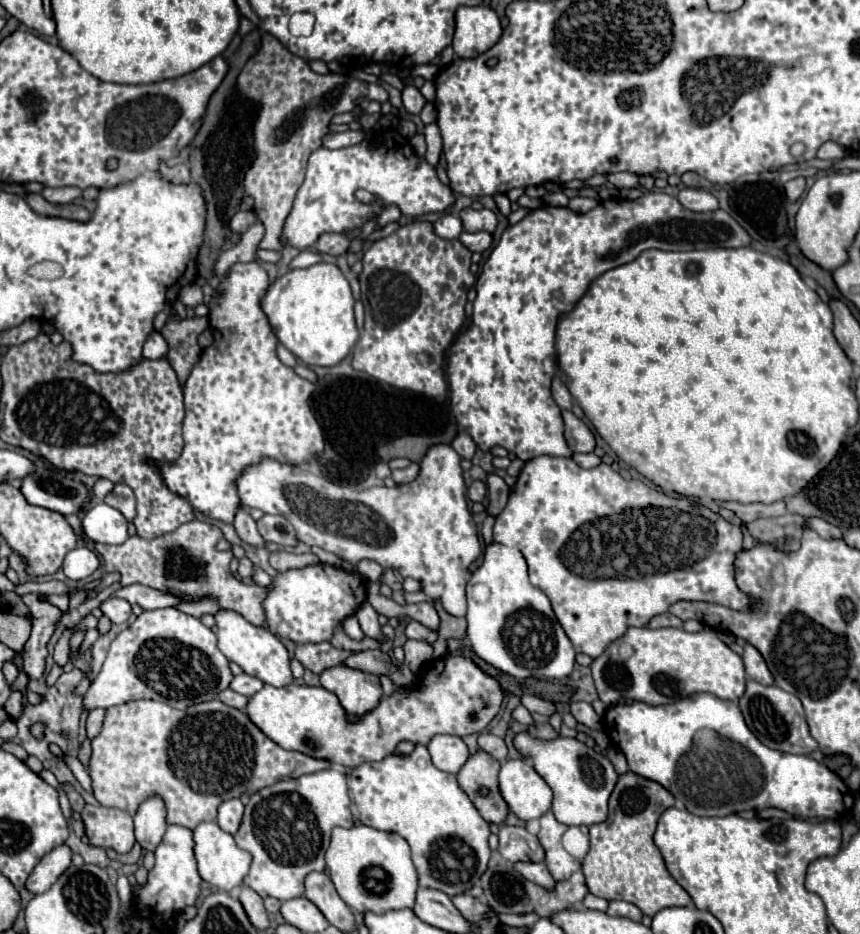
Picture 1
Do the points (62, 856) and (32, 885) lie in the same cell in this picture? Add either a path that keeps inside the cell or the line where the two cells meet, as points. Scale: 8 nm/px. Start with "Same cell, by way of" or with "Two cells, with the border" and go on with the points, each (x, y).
Same cell, by way of (42, 875), (36, 886)

